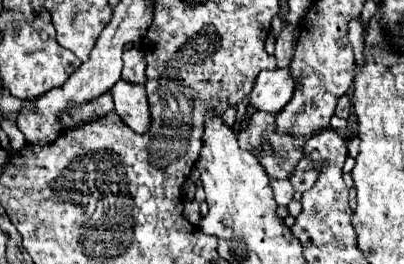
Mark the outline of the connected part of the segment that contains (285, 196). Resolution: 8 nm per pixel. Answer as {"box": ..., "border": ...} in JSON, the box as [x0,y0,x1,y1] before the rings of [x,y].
{"box":[270,178,294,206],"border":[[[272,178],[272,184],[270,186],[272,186],[274,198],[276,198],[278,206],[286,206],[292,200],[294,188],[292,188],[290,180],[276,180],[276,178]]]}

